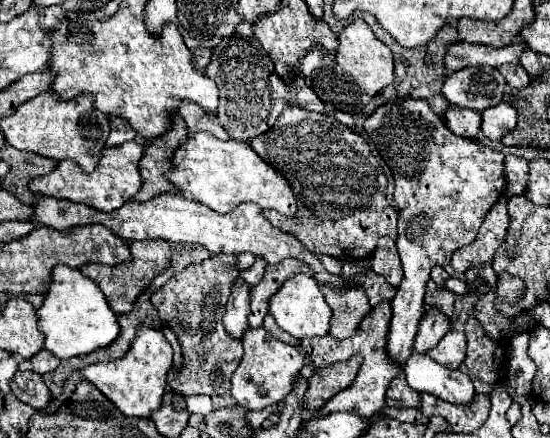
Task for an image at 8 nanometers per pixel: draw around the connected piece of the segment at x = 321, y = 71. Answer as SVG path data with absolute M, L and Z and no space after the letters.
M356 20L350 26L346 26L338 38L338 50L336 50L336 62L332 62L324 50L312 48L302 60L300 60L300 74L304 76L306 84L318 94L322 102L326 102L328 108L348 112L348 114L360 114L362 108L380 94L386 86L394 82L394 60L388 46L384 46L368 28L364 20Z

